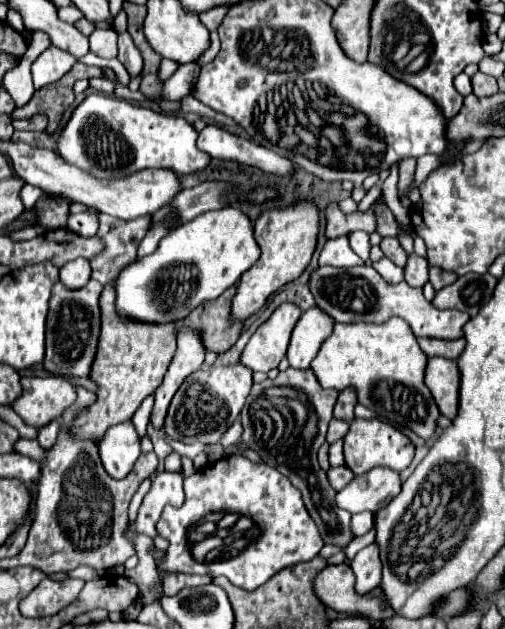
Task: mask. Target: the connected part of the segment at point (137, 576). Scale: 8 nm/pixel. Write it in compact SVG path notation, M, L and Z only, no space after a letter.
M140 536L136 542L134 542L134 548L136 548L136 554L140 558L138 566L132 568L132 570L126 570L126 578L132 580L140 592L142 592L142 602L148 602L148 600L154 600L154 598L160 598L162 596L162 588L156 586L158 582L158 574L156 574L156 562L154 562L154 554L150 552L150 548L154 548L154 542L148 540L148 536Z

